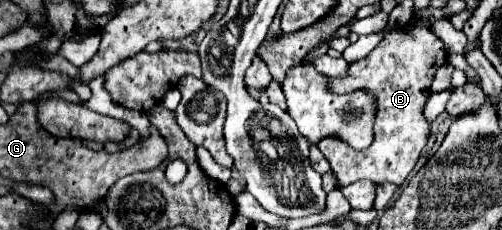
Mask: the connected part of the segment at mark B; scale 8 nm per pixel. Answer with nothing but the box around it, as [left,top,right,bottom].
[317,26,447,188]

